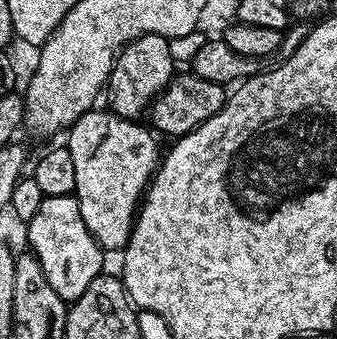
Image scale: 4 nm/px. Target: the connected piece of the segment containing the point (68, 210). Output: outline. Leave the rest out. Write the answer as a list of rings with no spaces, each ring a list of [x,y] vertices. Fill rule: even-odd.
[[[75,194],[62,197],[44,196],[42,205],[38,205],[38,213],[27,220],[28,243],[31,254],[42,265],[42,273],[46,273],[46,281],[50,281],[50,289],[58,293],[64,302],[71,305],[76,302],[86,289],[90,289],[90,281],[105,270],[104,255],[100,242],[86,229],[86,221],[82,221],[82,209],[78,209]]]

